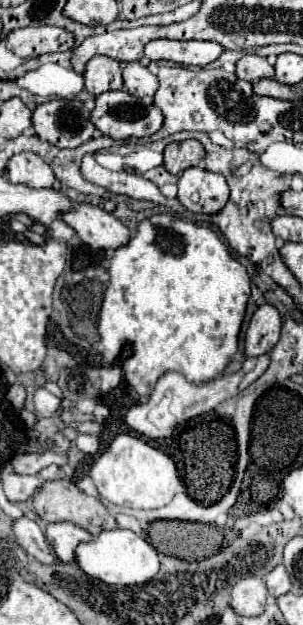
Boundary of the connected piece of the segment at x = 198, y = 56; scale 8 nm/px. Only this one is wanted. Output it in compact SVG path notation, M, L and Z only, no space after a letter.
M152 40L146 44L146 56L150 60L170 60L184 66L206 66L214 62L224 48L216 42L180 42L180 40Z

